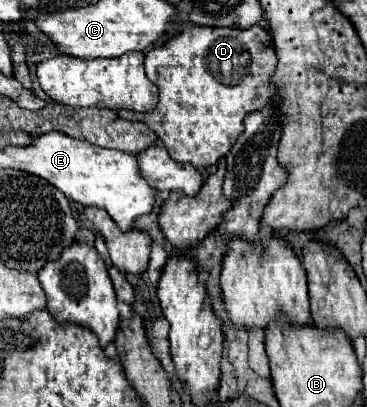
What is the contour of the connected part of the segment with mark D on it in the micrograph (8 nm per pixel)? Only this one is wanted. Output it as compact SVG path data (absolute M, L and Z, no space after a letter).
M189 25L179 35L171 37L165 45L149 49L145 55L145 67L147 67L145 69L147 77L159 89L157 107L147 115L123 115L125 113L123 109L119 111L119 115L123 119L143 121L149 129L153 129L155 135L167 147L169 157L173 161L191 163L195 169L201 169L201 167L215 165L221 157L229 153L229 149L233 147L233 143L243 131L245 115L265 107L265 103L271 97L269 79L277 69L277 55L269 31L265 31L259 25L253 25L245 31Z

